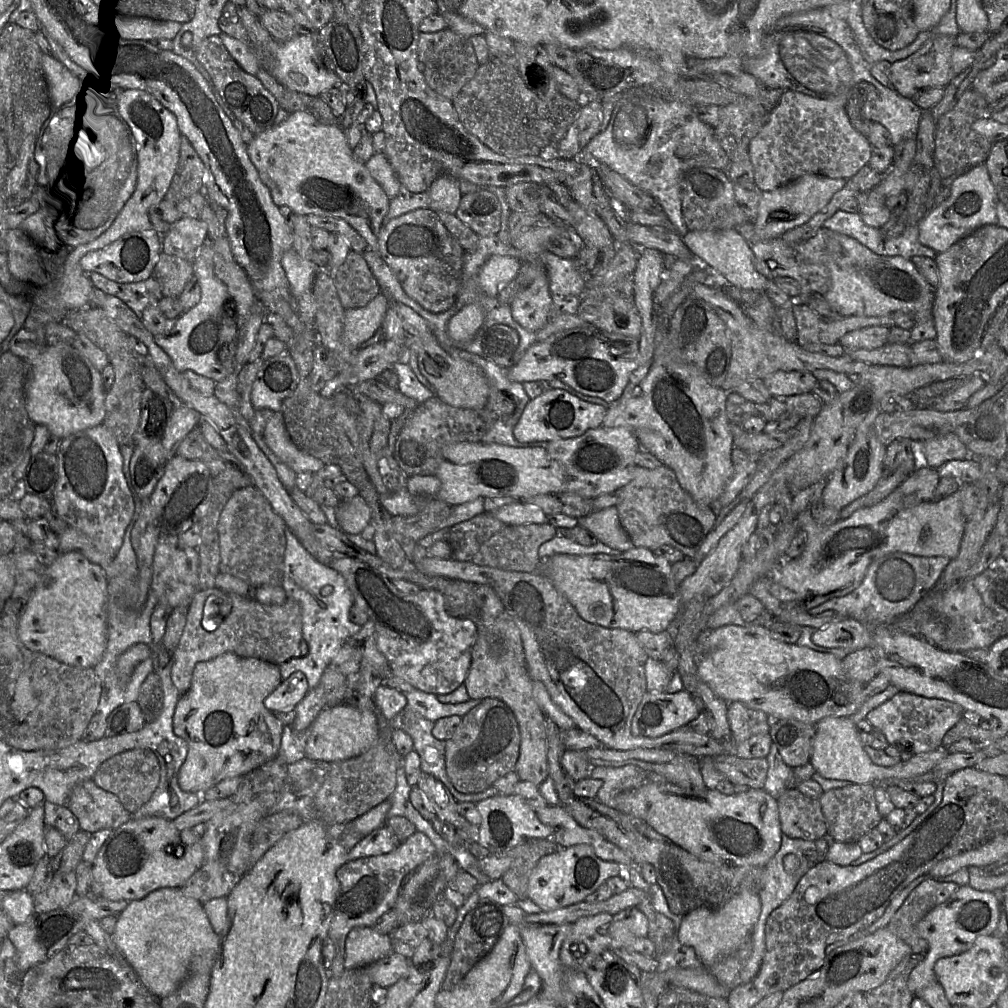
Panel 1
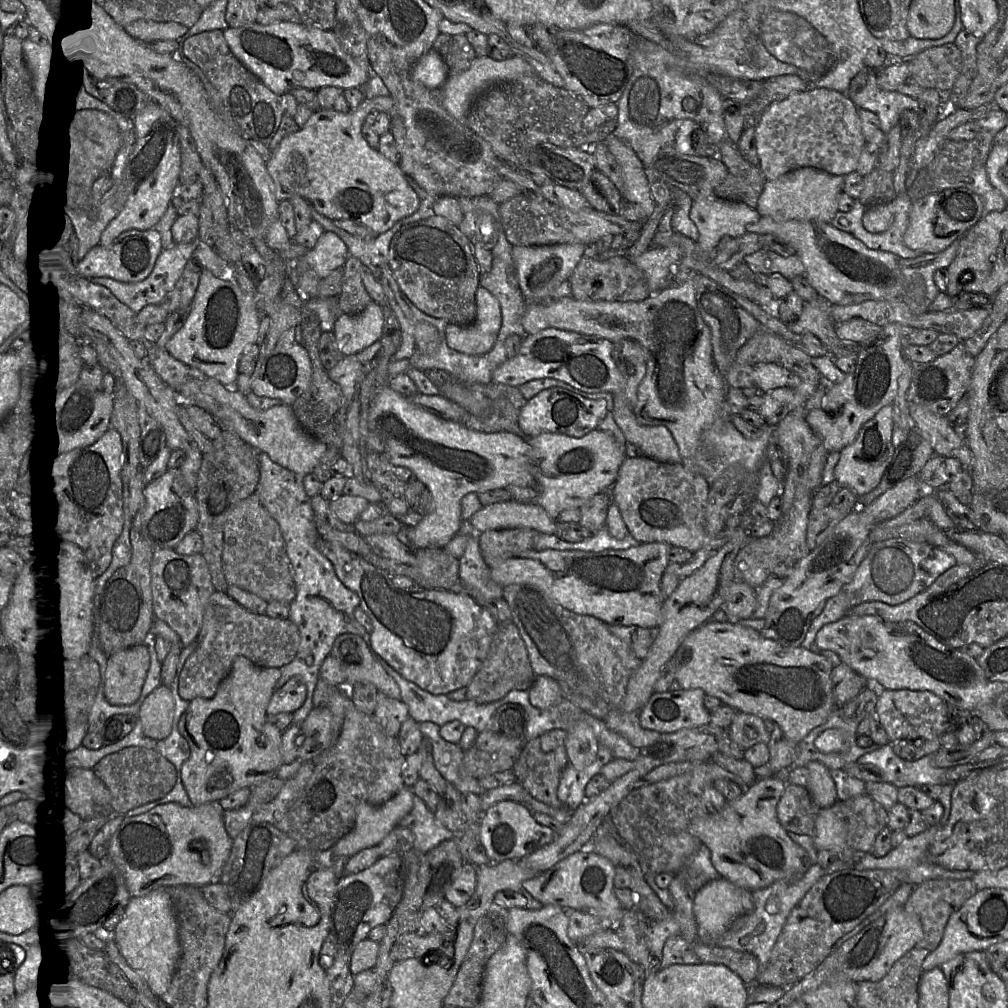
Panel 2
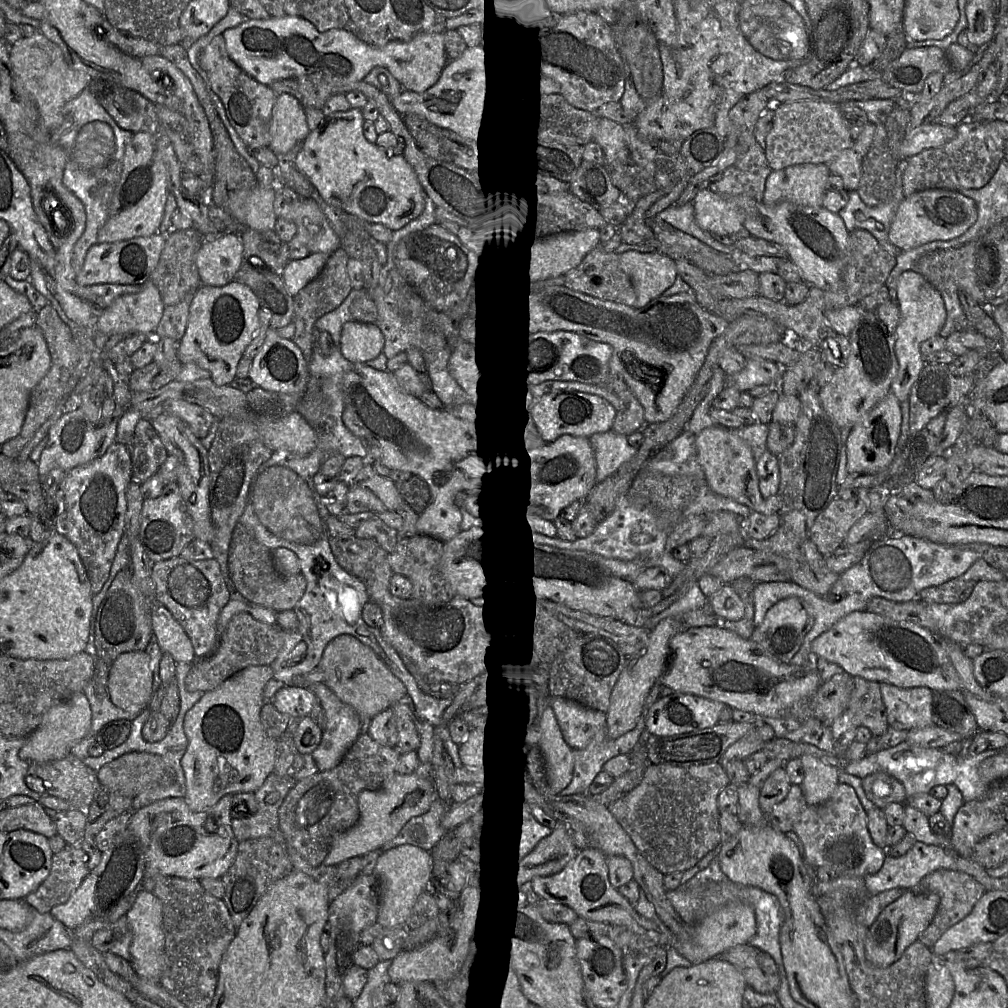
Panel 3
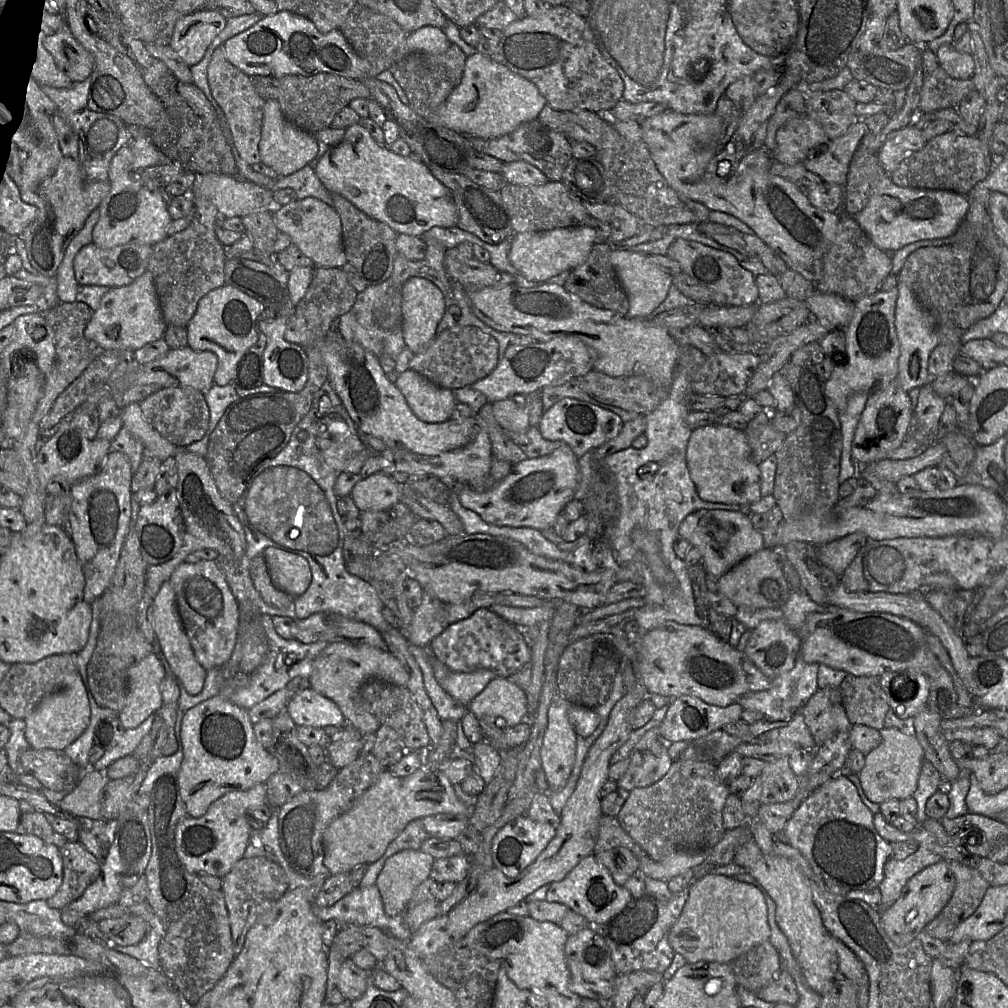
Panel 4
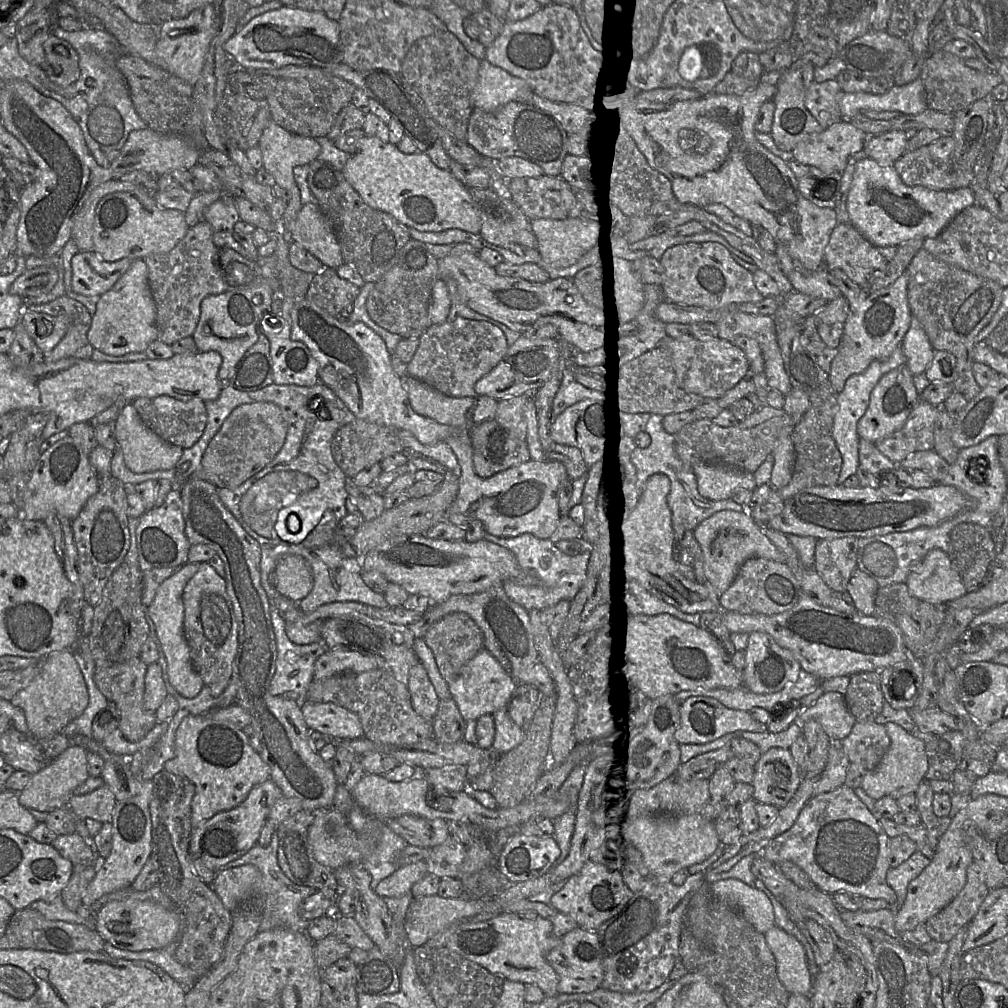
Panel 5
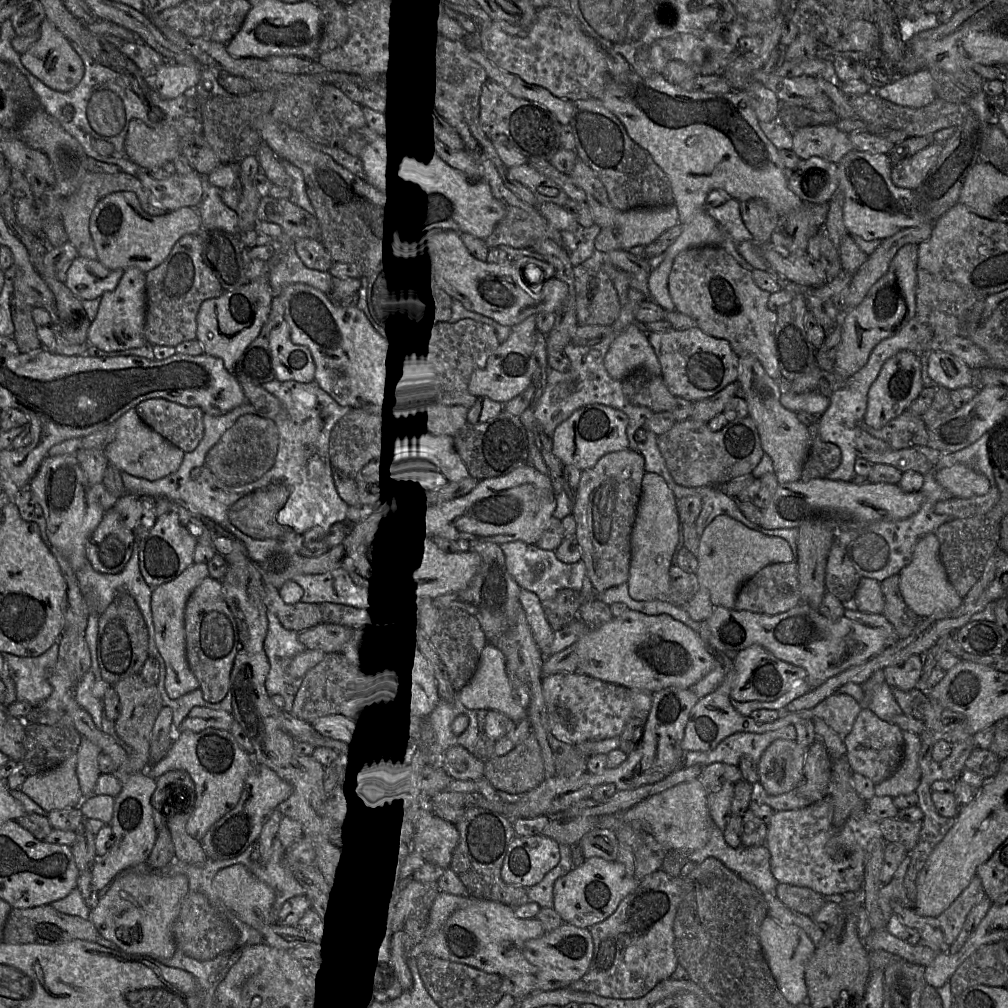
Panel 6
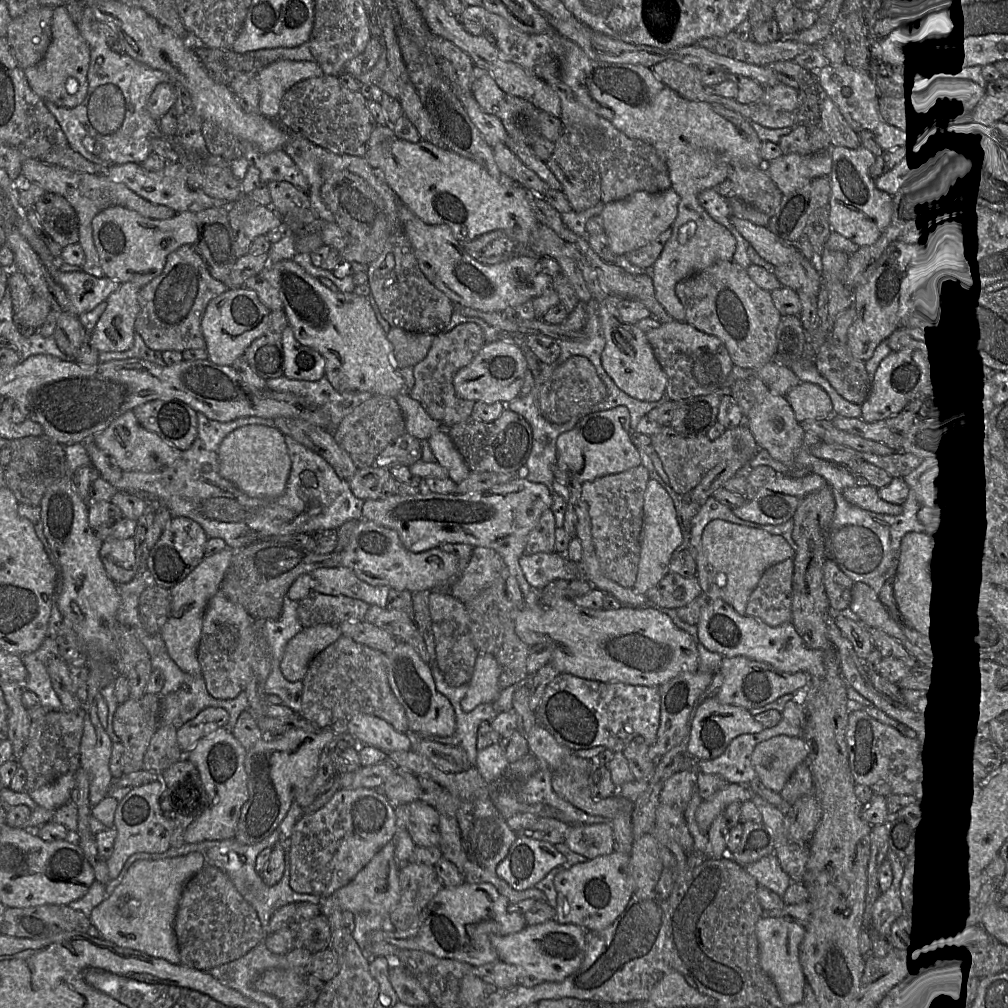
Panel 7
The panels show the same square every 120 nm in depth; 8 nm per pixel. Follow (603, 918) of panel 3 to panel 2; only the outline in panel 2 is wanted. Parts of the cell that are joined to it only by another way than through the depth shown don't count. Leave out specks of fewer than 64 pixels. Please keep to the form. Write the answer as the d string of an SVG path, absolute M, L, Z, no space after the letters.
M584 848L559 861L552 868L525 880L522 888L544 905L556 905L562 909L584 911L603 919L609 925L616 925L622 919L625 909L614 894L613 878L615 866L605 857Z

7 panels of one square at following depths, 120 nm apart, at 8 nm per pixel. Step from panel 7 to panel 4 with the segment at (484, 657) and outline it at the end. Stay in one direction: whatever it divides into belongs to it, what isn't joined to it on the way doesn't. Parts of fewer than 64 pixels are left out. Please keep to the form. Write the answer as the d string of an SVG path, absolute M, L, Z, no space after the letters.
M436 657L432 660L434 676L442 688L467 706L497 675L488 669L454 672Z

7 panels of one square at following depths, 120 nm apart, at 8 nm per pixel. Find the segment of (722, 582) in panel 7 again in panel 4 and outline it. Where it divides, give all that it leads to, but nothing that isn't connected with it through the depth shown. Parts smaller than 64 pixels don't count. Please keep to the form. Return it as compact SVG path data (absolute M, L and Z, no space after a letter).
M697 510L681 522L678 535L700 550L707 576L717 580L740 561L765 547L762 532L754 528L749 514L740 511Z

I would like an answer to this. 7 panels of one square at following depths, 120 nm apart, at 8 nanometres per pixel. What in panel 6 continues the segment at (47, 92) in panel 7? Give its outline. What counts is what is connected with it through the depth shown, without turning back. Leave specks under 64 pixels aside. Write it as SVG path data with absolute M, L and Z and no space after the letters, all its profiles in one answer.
M47 18L40 25L39 39L21 55L21 63L47 87L59 92L73 90L85 73L83 60L73 49L71 42Z

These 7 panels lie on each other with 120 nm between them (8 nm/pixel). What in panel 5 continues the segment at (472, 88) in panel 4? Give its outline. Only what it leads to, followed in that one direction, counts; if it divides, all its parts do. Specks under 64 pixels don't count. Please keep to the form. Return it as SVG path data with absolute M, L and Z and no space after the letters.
M483 59L470 99L474 108L494 111L511 101L531 103L534 95L526 81Z

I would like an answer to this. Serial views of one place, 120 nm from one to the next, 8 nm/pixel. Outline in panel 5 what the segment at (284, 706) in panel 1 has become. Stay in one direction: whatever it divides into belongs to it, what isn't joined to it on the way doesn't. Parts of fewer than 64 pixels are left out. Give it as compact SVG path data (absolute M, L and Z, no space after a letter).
M299 703L308 728L334 739L363 738L364 730L357 714L334 703Z

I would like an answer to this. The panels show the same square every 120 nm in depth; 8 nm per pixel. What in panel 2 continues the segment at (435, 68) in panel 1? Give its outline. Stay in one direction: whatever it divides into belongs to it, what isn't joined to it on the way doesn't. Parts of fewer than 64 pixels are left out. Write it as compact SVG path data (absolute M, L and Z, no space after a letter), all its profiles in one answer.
M439 34L432 47L446 63L449 75L459 74L467 70L476 53L467 36L464 34Z

